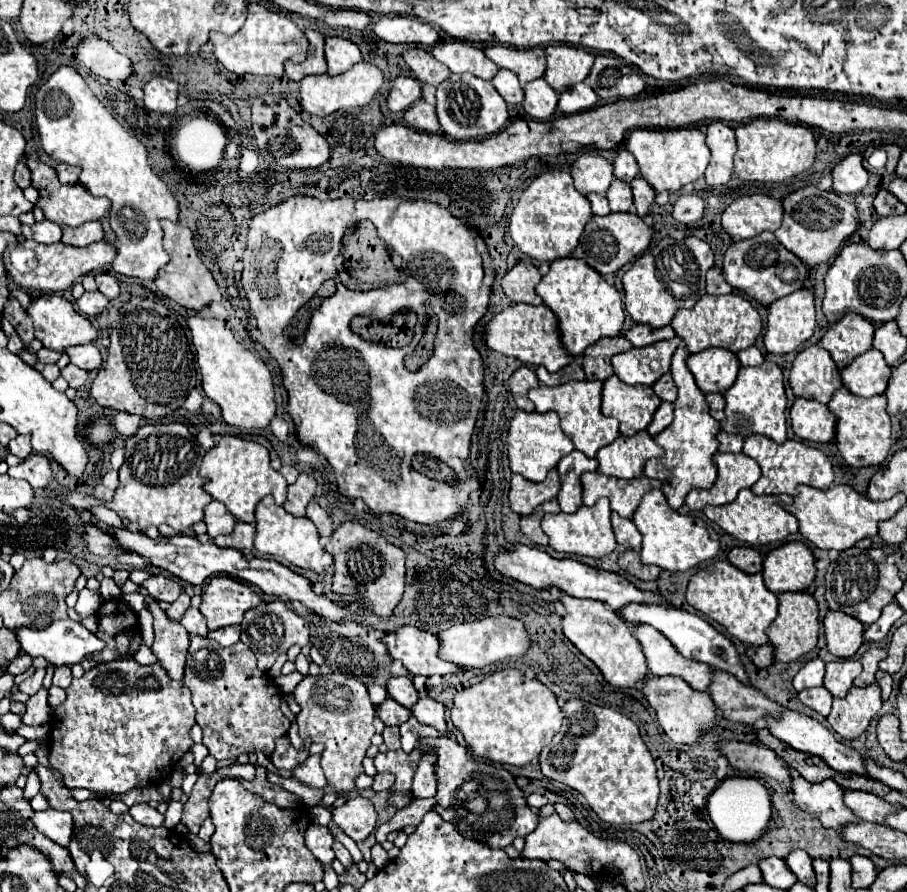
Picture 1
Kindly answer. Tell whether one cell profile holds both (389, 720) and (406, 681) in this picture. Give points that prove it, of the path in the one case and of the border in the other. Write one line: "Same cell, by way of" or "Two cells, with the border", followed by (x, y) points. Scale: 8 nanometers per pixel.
Two cells, with the border (388, 697), (392, 698), (392, 700), (395, 700), (398, 704), (404, 706), (404, 708), (410, 709)

